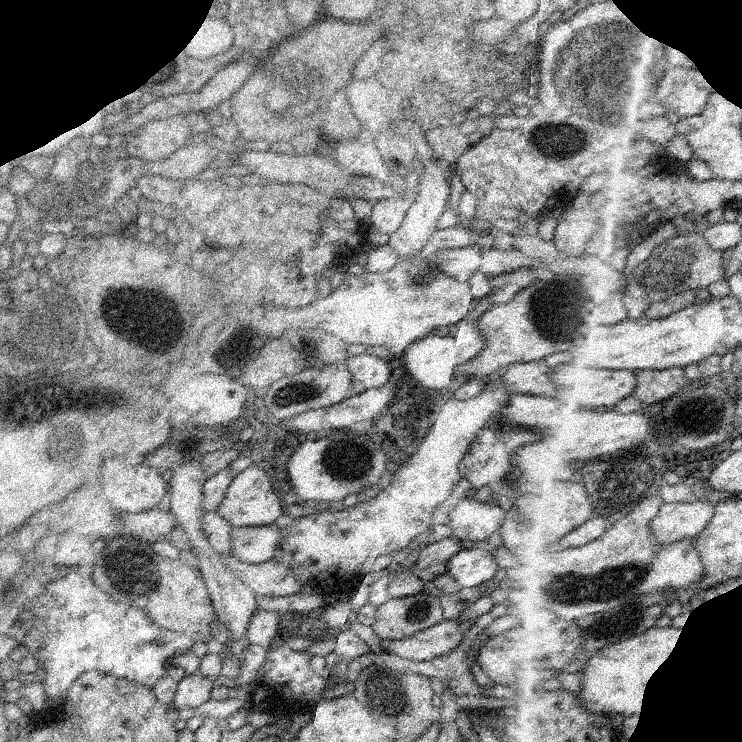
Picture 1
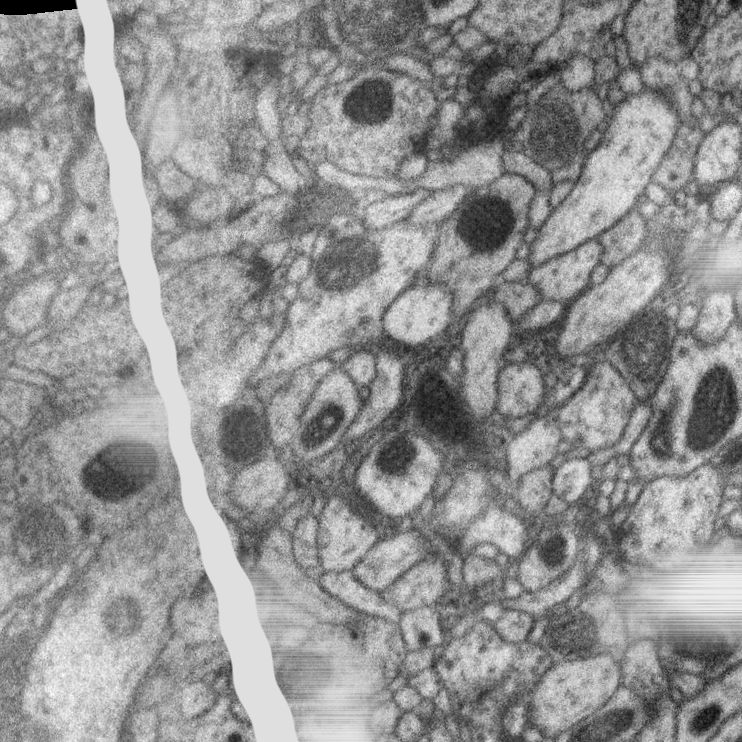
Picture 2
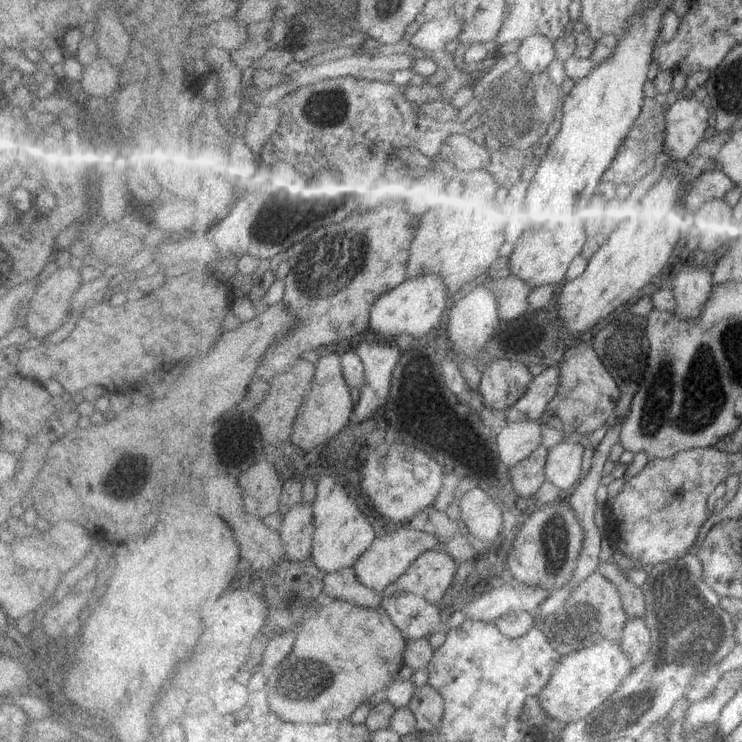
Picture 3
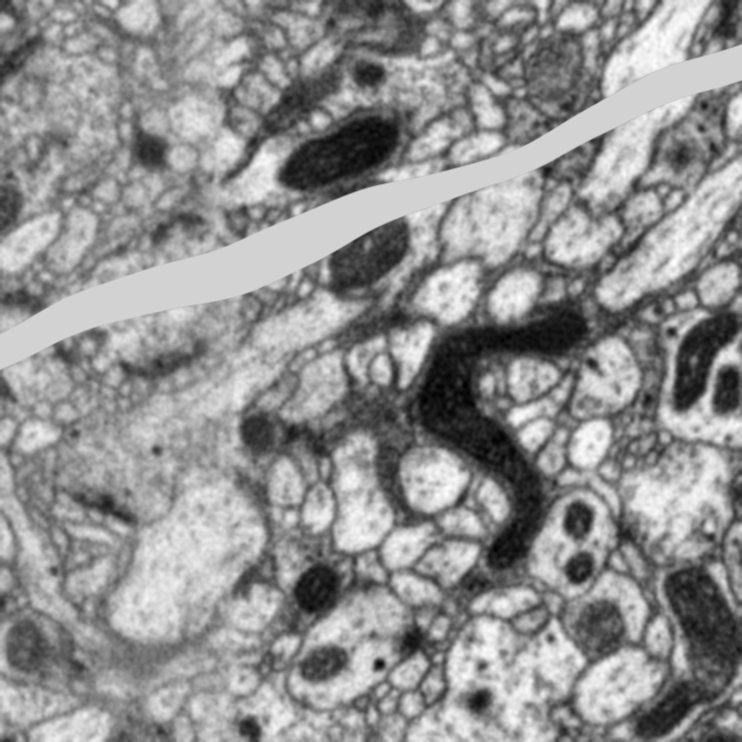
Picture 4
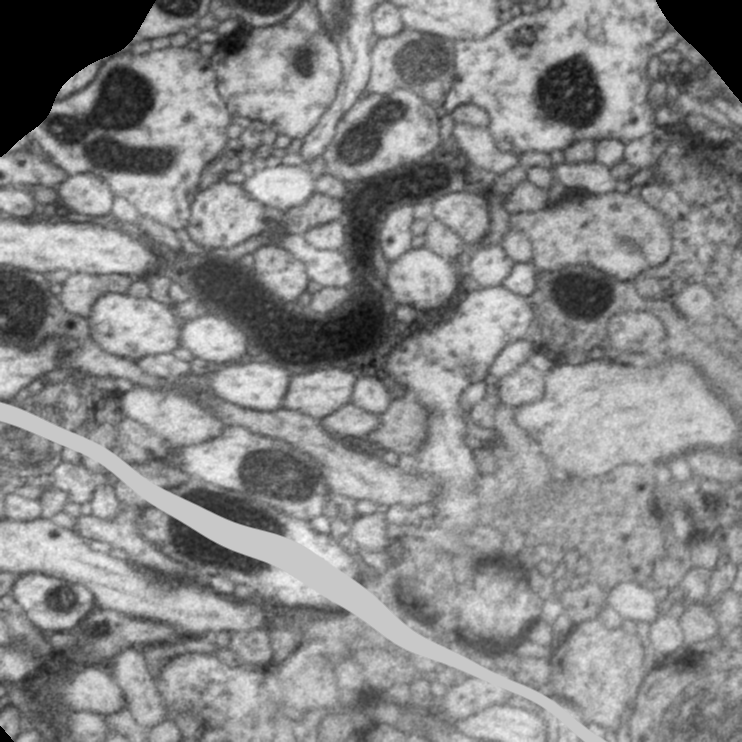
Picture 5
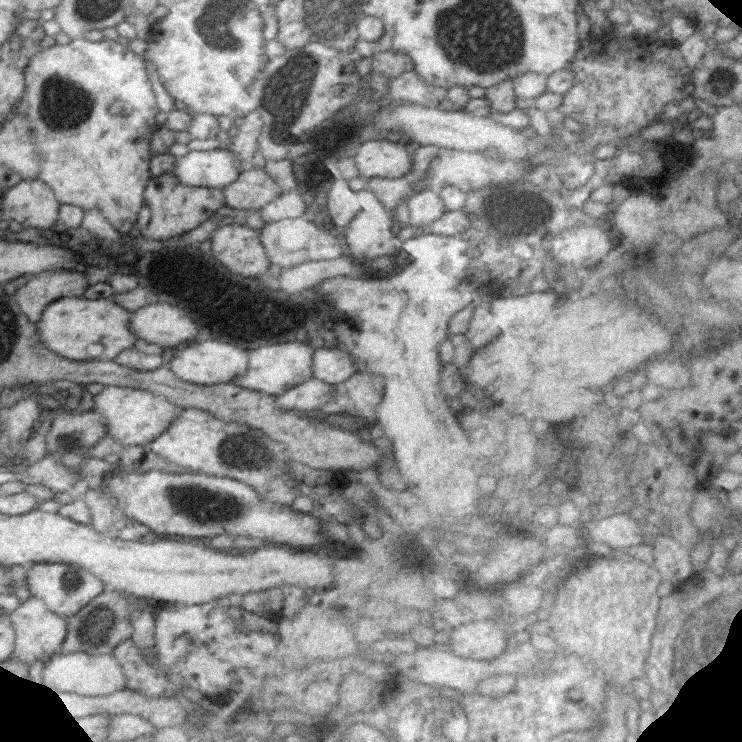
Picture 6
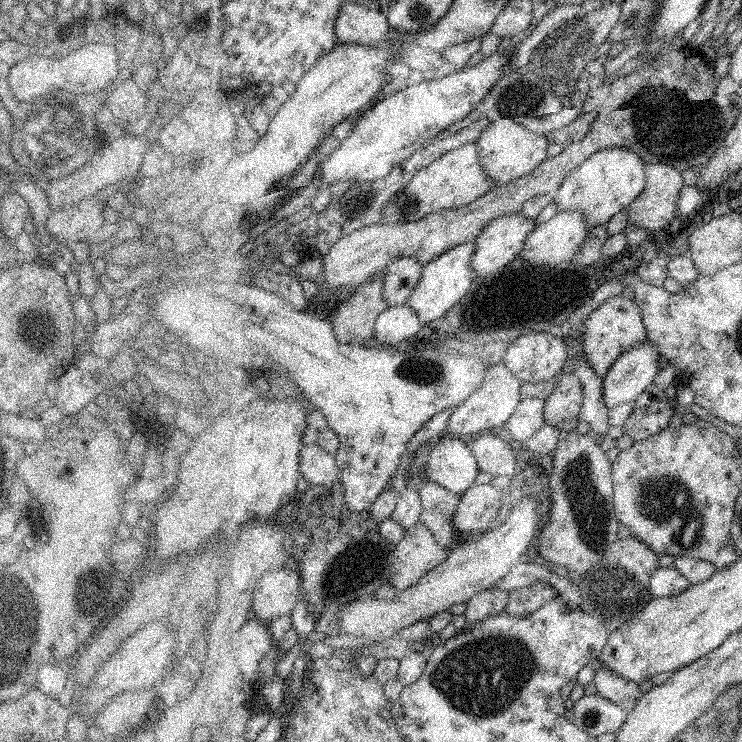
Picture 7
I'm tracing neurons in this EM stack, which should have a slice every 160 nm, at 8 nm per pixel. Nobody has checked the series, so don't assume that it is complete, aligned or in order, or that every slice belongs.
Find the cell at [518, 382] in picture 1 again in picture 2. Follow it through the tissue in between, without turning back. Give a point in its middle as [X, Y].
[519, 298]

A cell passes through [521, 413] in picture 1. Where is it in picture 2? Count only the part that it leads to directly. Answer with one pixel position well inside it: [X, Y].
[548, 313]

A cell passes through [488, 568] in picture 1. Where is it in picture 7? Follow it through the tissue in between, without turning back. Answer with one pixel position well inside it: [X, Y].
[627, 380]

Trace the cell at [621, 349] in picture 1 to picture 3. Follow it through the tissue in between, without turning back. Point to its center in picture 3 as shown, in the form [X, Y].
[599, 114]

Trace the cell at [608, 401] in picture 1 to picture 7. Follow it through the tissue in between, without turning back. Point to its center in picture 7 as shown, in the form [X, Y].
[610, 181]

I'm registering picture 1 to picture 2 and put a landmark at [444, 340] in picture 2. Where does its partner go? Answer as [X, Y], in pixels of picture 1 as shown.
[464, 375]

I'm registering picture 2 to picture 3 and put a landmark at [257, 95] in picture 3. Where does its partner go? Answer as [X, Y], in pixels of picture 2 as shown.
[300, 88]

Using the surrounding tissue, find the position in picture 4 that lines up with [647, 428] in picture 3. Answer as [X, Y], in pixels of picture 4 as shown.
[668, 424]

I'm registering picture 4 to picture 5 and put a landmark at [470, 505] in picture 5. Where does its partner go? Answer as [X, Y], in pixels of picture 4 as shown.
[233, 370]

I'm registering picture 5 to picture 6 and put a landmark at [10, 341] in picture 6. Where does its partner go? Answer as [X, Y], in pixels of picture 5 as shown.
[44, 331]

